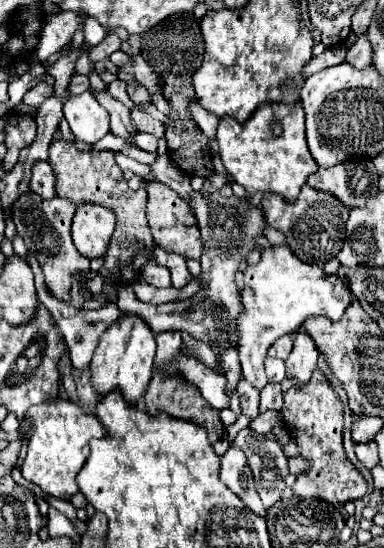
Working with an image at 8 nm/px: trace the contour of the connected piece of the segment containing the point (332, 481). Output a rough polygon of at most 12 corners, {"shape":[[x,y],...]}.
{"shape":[[317,368],[283,422],[311,470],[293,494],[333,506],[367,482],[343,450],[343,404]]}

